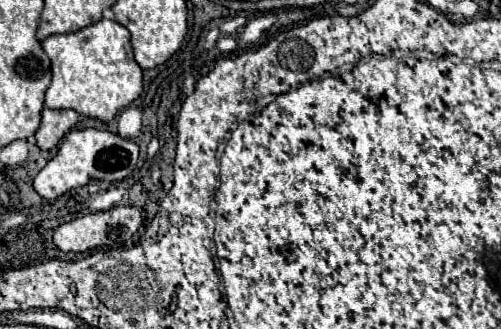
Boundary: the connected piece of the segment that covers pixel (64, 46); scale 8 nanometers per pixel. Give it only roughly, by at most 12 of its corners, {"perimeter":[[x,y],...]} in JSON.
{"perimeter":[[113,19],[41,45],[45,107],[107,123],[143,91]]}

